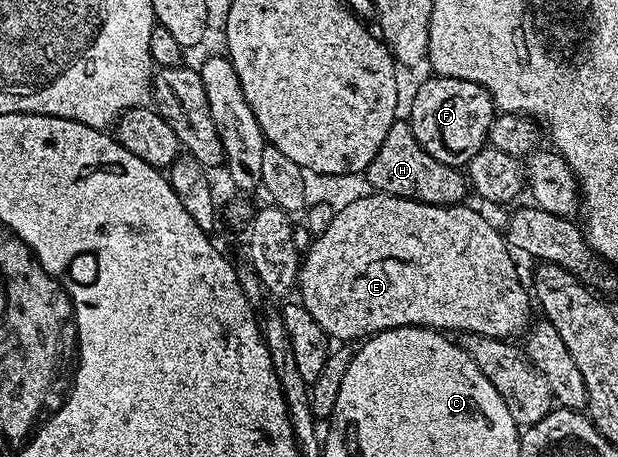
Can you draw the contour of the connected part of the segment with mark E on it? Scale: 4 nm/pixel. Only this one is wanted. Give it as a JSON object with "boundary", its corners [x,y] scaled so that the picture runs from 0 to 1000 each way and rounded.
{"boundary":[[[592,422],[583,435],[561,444],[547,455],[534,486],[532,497],[518,514],[508,516],[503,538],[492,547],[487,558],[487,573],[482,589],[481,646],[482,661],[489,663],[494,676],[500,676],[506,702],[526,720],[526,729],[542,746],[586,746],[613,724],[628,724],[638,716],[696,716],[718,729],[785,731],[791,737],[825,744],[830,733],[851,726],[861,705],[859,672],[862,681],[862,654],[846,630],[840,613],[840,593],[833,586],[835,560],[824,538],[816,508],[807,505],[775,462],[767,462],[757,449],[728,444],[723,453],[683,444],[667,435],[650,435],[641,427],[617,427],[612,422]]]}

